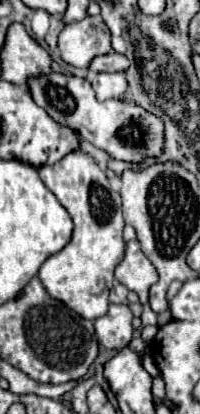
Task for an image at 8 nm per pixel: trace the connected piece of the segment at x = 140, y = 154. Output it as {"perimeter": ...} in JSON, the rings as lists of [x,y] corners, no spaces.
{"perimeter":[[[51,72],[49,76],[29,78],[29,92],[37,106],[41,106],[55,122],[77,130],[93,146],[105,150],[111,158],[141,164],[145,158],[159,158],[165,146],[165,126],[161,118],[145,112],[139,104],[125,100],[99,102],[91,84],[83,78]]]}

